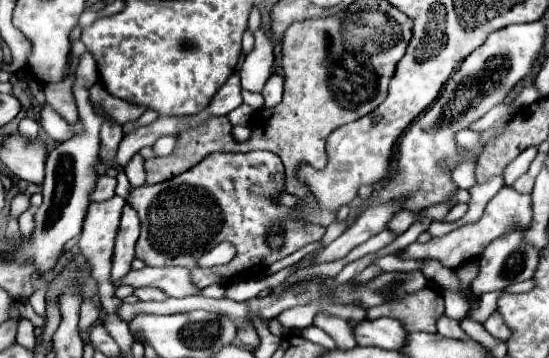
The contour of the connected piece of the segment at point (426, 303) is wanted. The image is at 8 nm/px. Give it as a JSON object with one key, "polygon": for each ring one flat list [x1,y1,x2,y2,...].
{"polygon":[[425,286,421,292,415,292,413,296,405,296,405,300,393,300,393,304,381,304,367,310,367,316,371,320,381,316,401,316,399,320,409,332,435,332,435,322,441,314,443,296,429,286]]}

